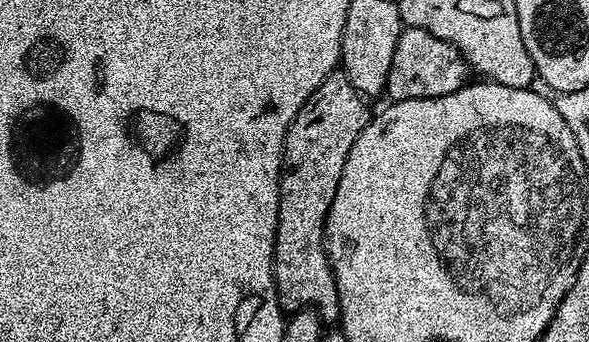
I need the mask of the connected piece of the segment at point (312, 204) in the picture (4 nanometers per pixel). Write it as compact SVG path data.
M333 72L314 88L311 96L297 111L292 127L284 137L284 160L280 171L280 203L278 204L278 228L272 257L272 271L276 281L276 295L280 297L280 309L295 312L305 308L318 311L321 322L336 324L340 321L340 301L334 280L332 265L324 250L324 229L330 204L334 204L334 192L338 192L338 180L342 180L342 168L346 168L346 156L354 148L354 140L366 128L370 117L369 103L350 84L343 72Z

